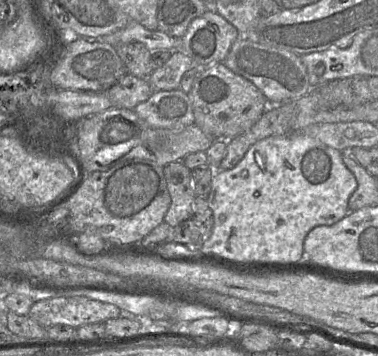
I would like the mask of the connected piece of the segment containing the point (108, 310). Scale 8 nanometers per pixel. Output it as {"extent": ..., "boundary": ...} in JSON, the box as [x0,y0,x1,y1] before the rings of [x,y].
{"extent":[29,297,122,329],"boundary":[[[56,297],[35,302],[29,317],[48,328],[64,325],[77,329],[87,324],[104,324],[107,320],[122,316],[122,310],[105,302],[86,297]]]}

